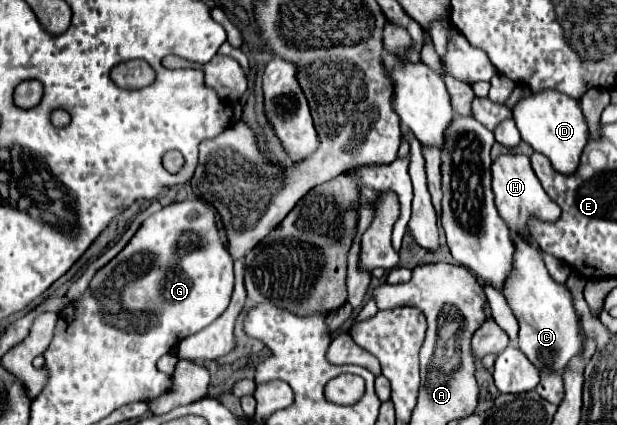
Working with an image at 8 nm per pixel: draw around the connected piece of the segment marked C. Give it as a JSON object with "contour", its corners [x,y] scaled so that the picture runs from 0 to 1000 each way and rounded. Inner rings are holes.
{"contour":[[[835,553],[835,614],[831,647],[818,666],[818,704],[841,755],[841,821],[874,873],[909,878],[919,854],[942,831],[945,779],[942,751],[929,718],[929,694],[916,666],[903,666],[883,633],[877,595],[861,581],[848,558]]]}

